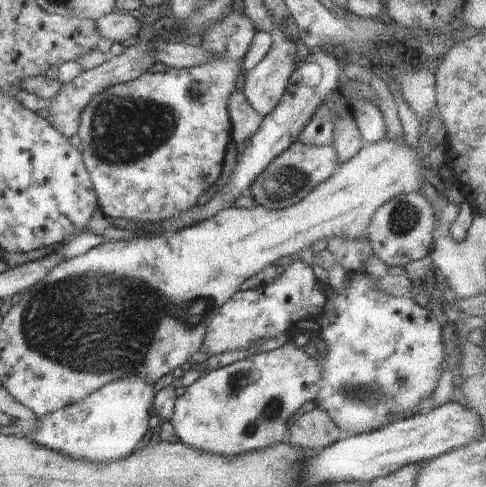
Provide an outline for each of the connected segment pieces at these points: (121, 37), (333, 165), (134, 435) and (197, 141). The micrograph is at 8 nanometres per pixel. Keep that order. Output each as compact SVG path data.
M114 10L102 18L97 18L95 23L100 38L111 43L130 43L138 39L140 23L128 11Z
M294 141L280 156L277 156L257 174L250 184L250 194L254 204L266 210L278 210L296 204L312 192L314 187L328 180L338 167L338 155L332 145L314 146L305 142Z
M140 374L108 382L86 398L68 404L52 414L38 417L38 426L32 432L31 440L44 448L50 448L76 460L88 462L120 460L134 452L138 442L150 429L148 410L153 405L154 397L154 384L150 384Z
M230 10L230 14L224 14L222 20L214 22L210 26L210 30L206 30L202 34L200 46L212 52L212 58L208 62L202 62L200 66L190 66L190 68L182 68L180 70L170 70L162 73L144 72L134 80L122 82L122 84L112 85L106 88L104 92L95 93L90 102L84 106L80 114L80 124L78 136L80 137L80 151L84 161L84 166L92 180L92 188L98 198L99 208L111 218L124 218L126 220L134 220L136 222L157 223L158 221L170 220L174 216L184 214L188 210L192 210L197 205L198 198L214 186L222 176L224 166L224 158L228 150L228 144L232 141L231 138L231 120L228 114L228 98L232 96L232 92L236 90L236 82L238 76L243 72L244 56L248 54L248 49L252 44L252 39L256 34L254 23L246 12Z

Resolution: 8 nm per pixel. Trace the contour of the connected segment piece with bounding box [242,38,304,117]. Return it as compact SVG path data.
M284 38L282 41L273 42L270 50L266 53L266 56L252 68L252 72L248 72L244 78L244 96L250 103L250 106L265 117L270 114L276 105L280 102L280 98L284 94L286 87L288 86L290 75L296 68L296 58L303 57L304 51L299 47L297 41L292 41L288 38Z

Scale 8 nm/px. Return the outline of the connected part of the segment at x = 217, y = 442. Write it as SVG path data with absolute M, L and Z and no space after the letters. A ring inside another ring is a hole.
M288 342L283 346L268 351L261 355L252 355L243 358L230 365L207 371L193 384L186 387L182 396L177 396L175 407L170 422L174 426L174 432L179 442L204 450L210 454L224 454L224 456L237 456L252 450L264 450L272 444L280 444L286 436L290 424L306 402L316 400L320 390L320 360L310 357L304 348L296 346L294 342Z

